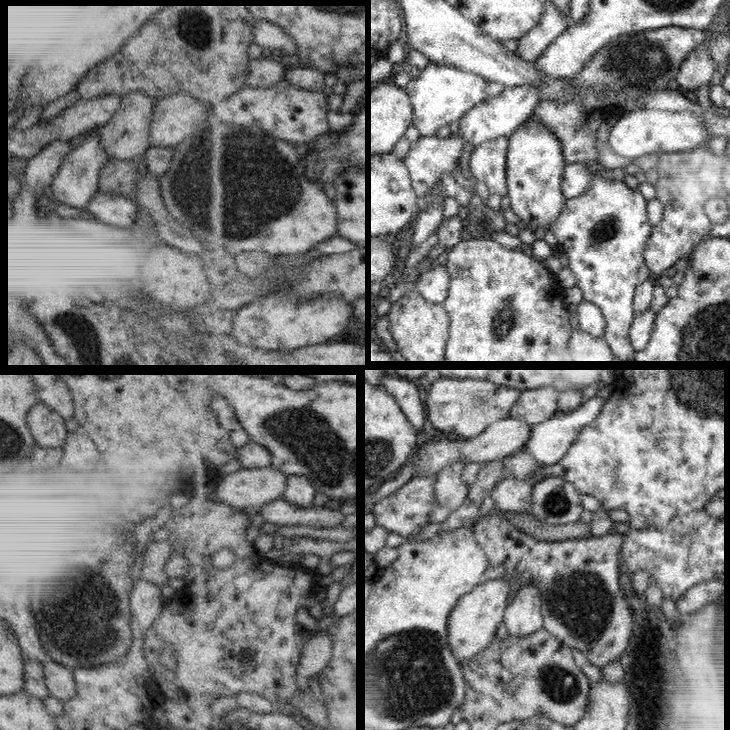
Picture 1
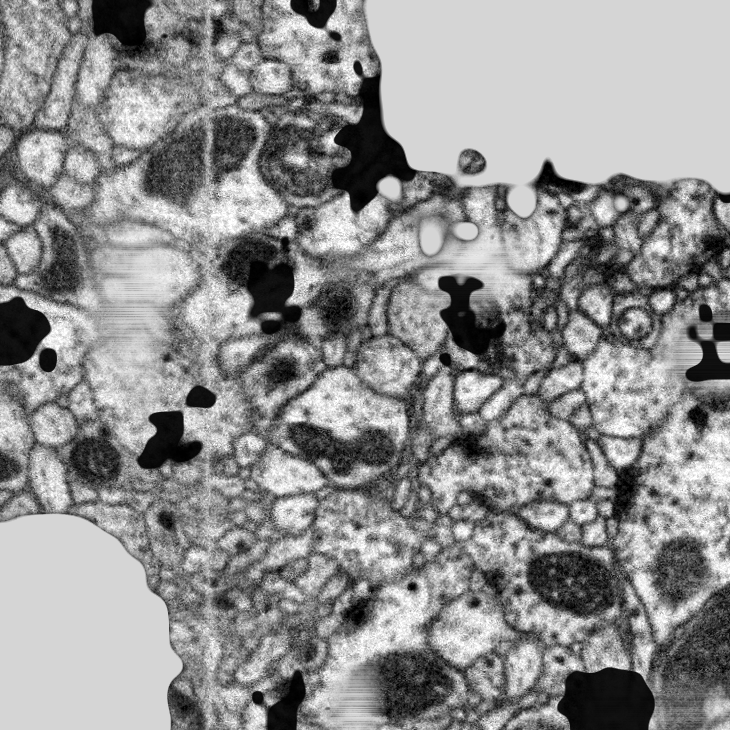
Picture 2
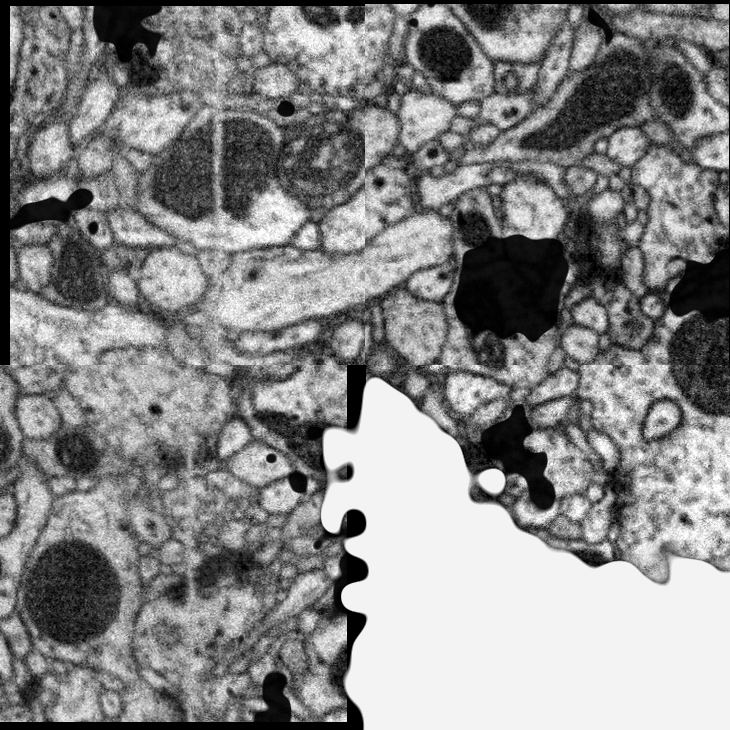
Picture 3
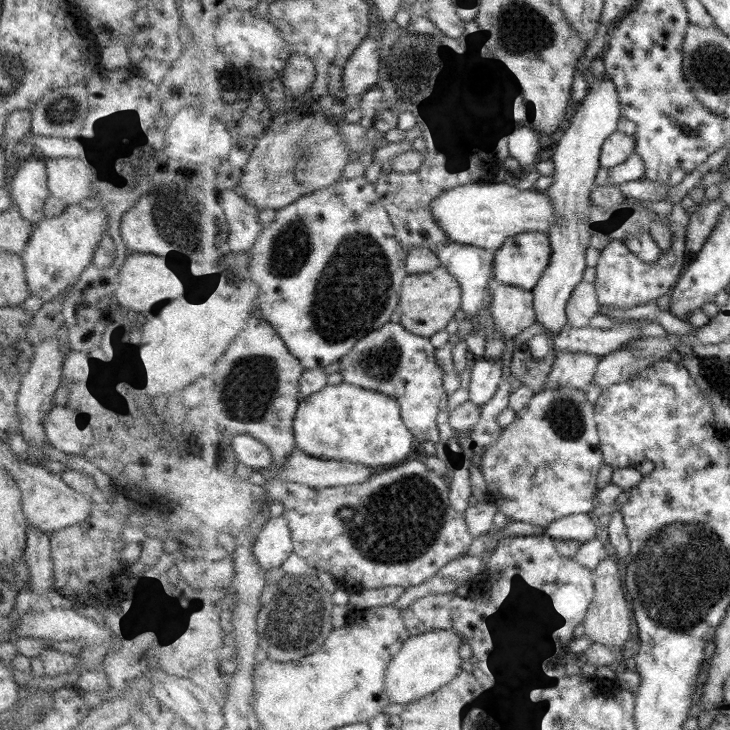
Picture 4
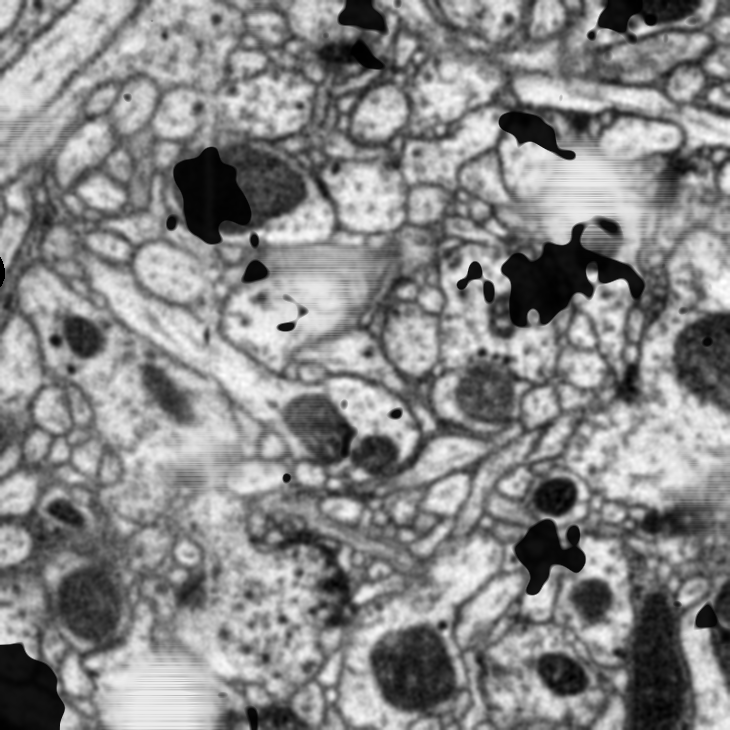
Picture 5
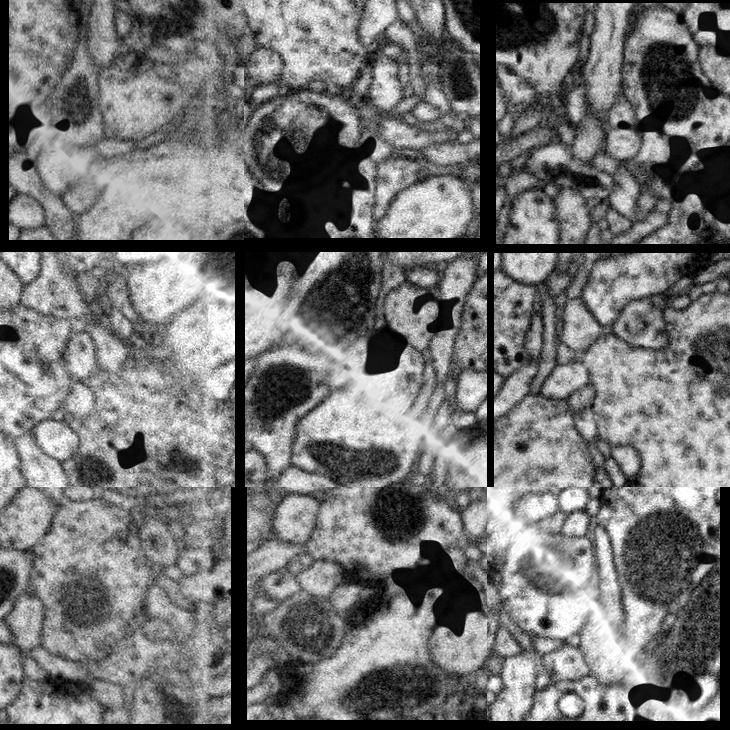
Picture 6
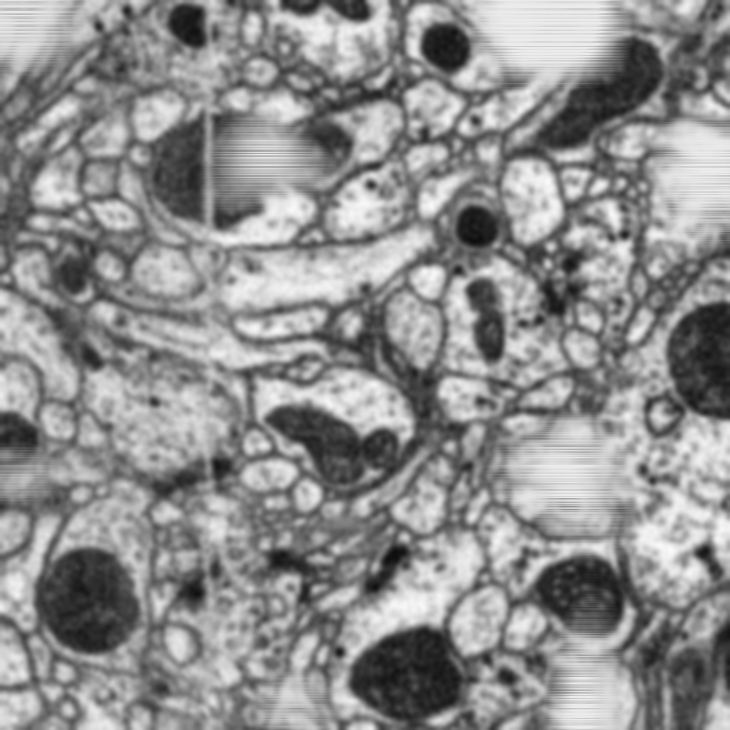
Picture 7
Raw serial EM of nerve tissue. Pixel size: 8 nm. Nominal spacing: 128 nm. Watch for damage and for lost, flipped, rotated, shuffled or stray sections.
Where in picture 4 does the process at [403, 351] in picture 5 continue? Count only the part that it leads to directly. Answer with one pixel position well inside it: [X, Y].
[428, 303]

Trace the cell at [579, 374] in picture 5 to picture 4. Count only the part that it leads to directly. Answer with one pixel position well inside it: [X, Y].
[584, 307]

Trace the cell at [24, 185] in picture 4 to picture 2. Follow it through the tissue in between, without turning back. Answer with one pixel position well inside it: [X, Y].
[41, 153]

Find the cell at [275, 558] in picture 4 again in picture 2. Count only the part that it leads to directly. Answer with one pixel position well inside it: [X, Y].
[294, 515]

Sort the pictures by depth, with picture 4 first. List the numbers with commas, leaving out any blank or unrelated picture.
4, 6, 2, 3, 7, 1, 5

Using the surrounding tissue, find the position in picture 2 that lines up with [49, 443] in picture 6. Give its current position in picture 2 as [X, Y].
[51, 428]

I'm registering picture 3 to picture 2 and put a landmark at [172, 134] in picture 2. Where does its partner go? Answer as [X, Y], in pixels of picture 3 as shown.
[181, 140]

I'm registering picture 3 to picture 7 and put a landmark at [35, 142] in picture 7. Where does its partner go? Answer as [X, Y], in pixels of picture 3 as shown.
[44, 148]

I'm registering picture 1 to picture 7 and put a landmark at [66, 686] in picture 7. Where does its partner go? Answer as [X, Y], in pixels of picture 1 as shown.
[57, 696]

